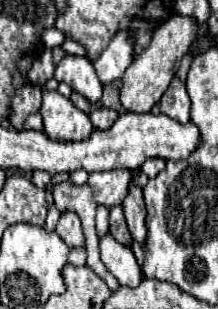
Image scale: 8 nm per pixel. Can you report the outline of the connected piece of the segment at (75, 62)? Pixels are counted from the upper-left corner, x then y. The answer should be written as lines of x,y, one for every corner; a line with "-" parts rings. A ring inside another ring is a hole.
65,55
55,69
55,79
73,87
73,91
87,97
91,103
97,103
103,93
103,85
97,79
97,73
87,57

